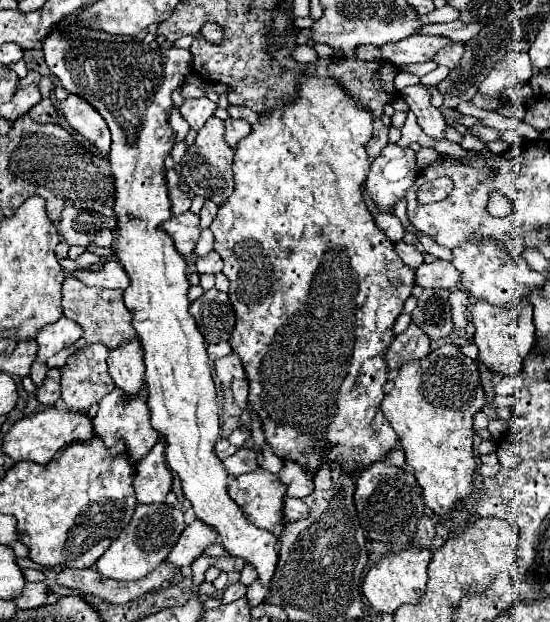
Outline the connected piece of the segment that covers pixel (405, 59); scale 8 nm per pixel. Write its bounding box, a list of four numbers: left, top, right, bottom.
[381,35,455,65]

